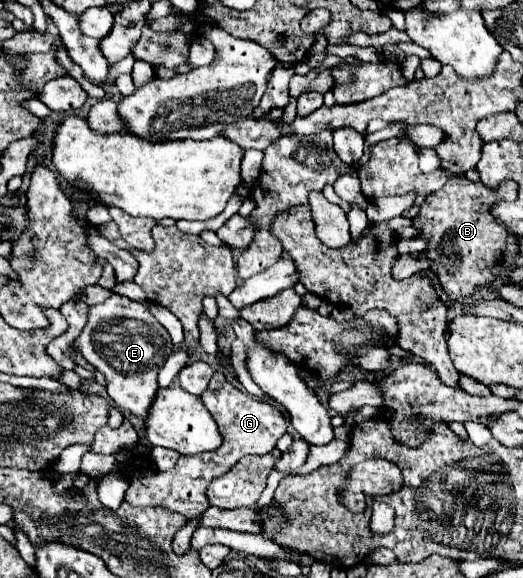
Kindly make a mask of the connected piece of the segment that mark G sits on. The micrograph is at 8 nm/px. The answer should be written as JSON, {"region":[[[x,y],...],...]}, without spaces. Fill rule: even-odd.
{"region":[[[222,370],[214,372],[200,400],[212,414],[214,422],[218,424],[218,430],[222,434],[222,446],[218,446],[216,454],[180,456],[176,466],[168,472],[158,470],[154,464],[130,464],[130,468],[126,470],[130,482],[130,488],[126,490],[126,500],[132,506],[162,506],[170,512],[186,516],[188,520],[200,516],[202,510],[210,506],[206,490],[214,478],[226,474],[246,454],[268,454],[270,450],[274,450],[278,438],[286,434],[286,420],[282,412],[276,406],[268,404],[266,400],[248,396],[236,386],[232,386],[224,378]]]}

